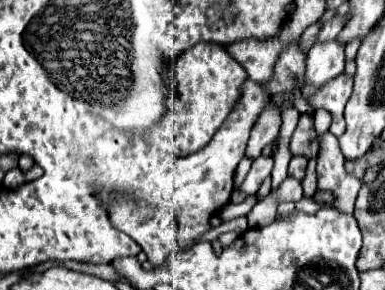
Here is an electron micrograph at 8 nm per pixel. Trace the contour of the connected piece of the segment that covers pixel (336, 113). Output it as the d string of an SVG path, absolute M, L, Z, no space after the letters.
M341 73L339 77L331 79L327 85L321 85L315 93L307 95L307 101L319 101L319 107L331 113L331 133L335 137L341 137L345 133L345 119L343 109L347 99L351 97L353 89L353 75Z

